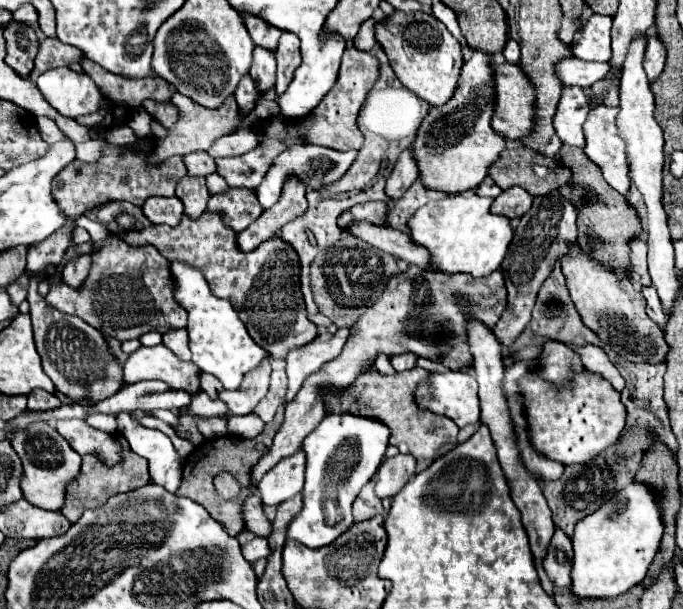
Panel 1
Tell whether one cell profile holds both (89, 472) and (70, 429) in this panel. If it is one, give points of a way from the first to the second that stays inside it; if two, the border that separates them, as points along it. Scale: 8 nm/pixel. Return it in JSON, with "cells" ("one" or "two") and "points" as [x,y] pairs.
{"cells":"two","points":[[81,457],[91,454],[96,456],[105,465],[109,467],[115,466],[123,460],[123,446],[116,438],[116,435]]}

